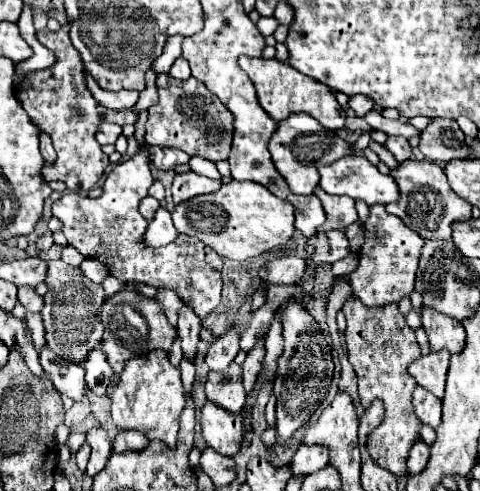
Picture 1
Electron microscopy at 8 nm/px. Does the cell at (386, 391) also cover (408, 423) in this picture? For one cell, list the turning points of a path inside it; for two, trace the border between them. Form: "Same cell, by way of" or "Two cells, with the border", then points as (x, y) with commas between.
Same cell, by way of (397, 408)

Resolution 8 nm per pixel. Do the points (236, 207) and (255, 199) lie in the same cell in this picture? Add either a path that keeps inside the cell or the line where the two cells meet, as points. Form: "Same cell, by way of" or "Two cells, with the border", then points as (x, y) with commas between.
Same cell, by way of (243, 199)

